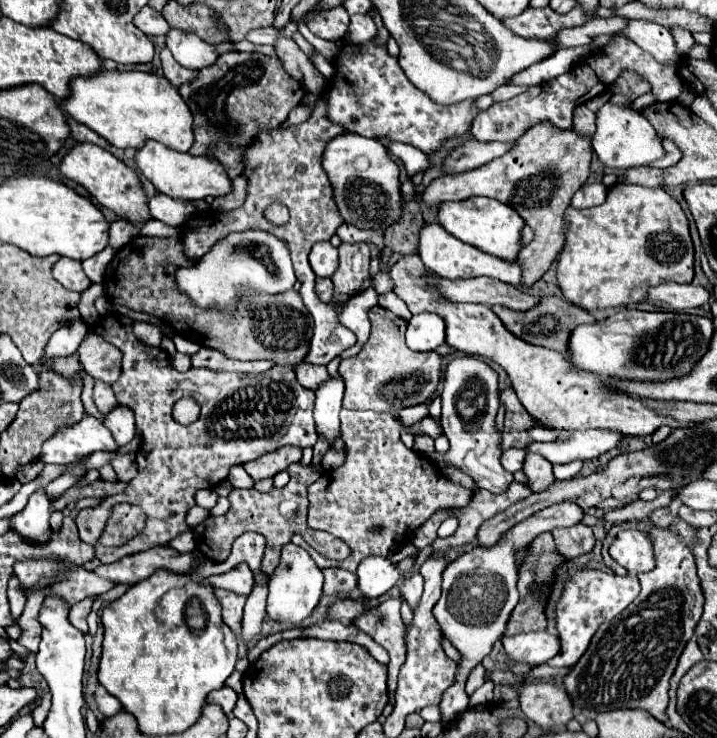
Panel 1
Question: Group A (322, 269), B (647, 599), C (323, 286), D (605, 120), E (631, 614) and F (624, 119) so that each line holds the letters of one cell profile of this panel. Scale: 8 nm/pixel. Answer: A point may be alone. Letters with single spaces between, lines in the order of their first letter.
A
B E
C
D F

